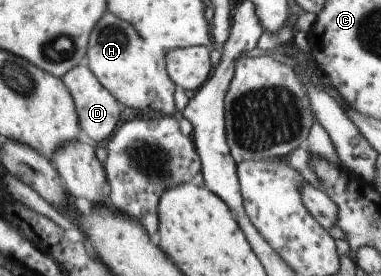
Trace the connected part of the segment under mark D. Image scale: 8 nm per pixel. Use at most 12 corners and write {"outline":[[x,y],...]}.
{"outline":[[84,64],[61,80],[80,131],[102,145],[122,106]]}

